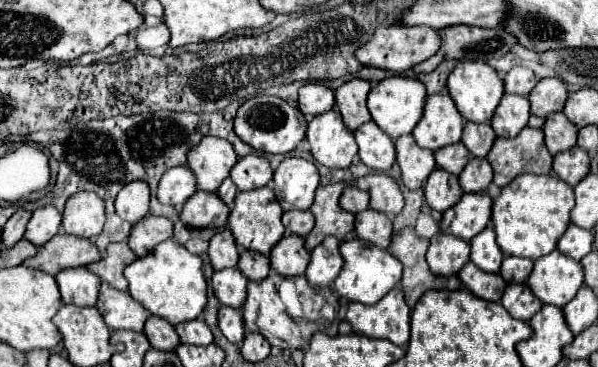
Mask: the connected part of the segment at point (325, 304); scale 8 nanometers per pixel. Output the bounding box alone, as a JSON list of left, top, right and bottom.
[243,275,341,349]

